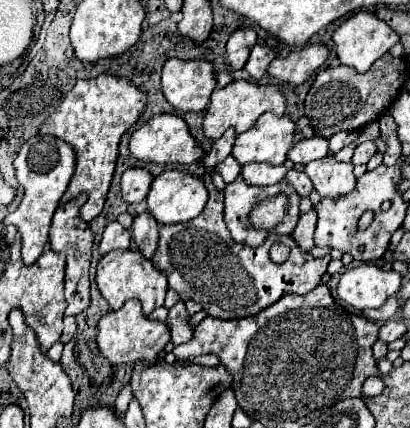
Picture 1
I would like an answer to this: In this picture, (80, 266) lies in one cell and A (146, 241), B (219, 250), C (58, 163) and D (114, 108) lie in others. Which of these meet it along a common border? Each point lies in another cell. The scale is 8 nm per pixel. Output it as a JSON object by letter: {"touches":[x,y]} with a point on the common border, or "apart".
{"A":"apart","B":"apart","C":{"touches":[50,224]},"D":{"touches":[81,205]}}

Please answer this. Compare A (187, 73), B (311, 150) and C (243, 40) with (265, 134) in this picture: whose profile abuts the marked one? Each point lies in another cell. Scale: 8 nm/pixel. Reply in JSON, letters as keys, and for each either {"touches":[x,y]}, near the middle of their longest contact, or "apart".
{"A":"apart","B":{"touches":[291,148]},"C":"apart"}

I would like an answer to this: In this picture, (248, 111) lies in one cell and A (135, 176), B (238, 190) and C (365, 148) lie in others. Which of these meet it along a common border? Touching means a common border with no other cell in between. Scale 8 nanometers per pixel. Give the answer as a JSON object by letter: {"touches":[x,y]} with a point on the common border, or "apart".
{"A":"apart","B":"apart","C":"apart"}

